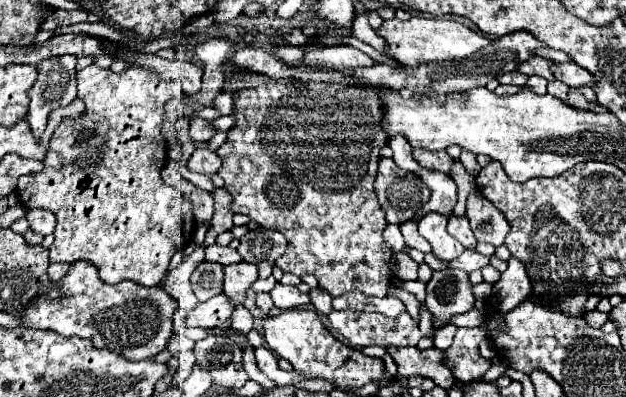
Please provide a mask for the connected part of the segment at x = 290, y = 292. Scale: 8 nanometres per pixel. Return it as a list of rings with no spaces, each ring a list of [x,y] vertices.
[[[279,283],[271,291],[271,297],[279,309],[299,309],[311,301],[309,295],[301,293],[297,287],[285,287]]]

